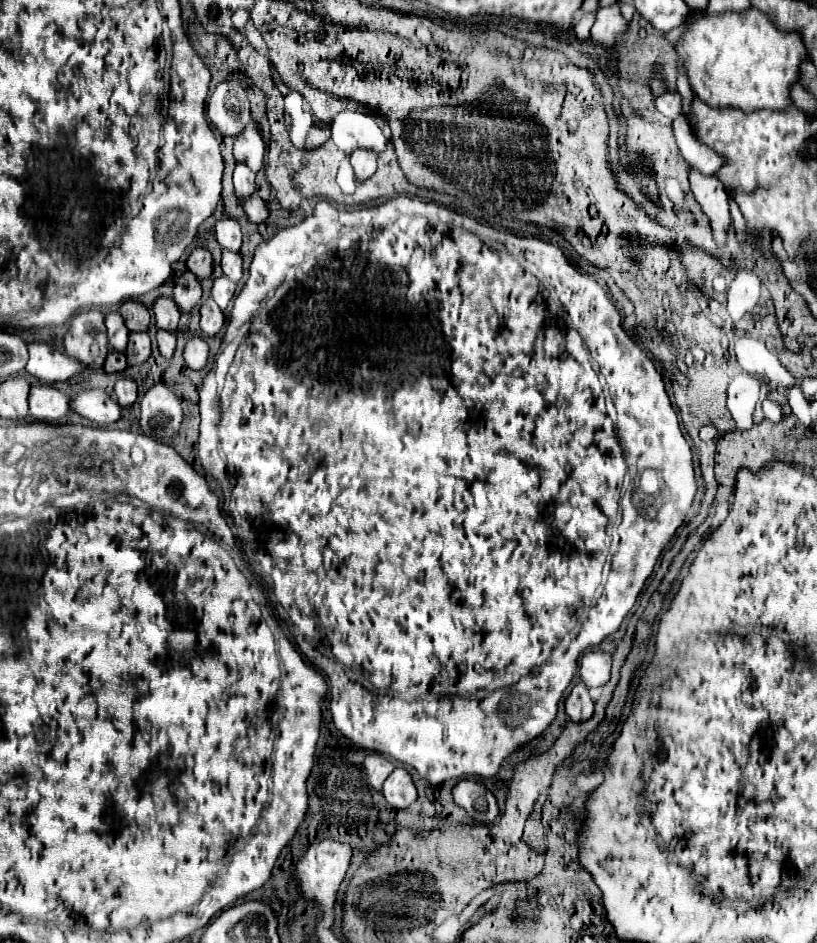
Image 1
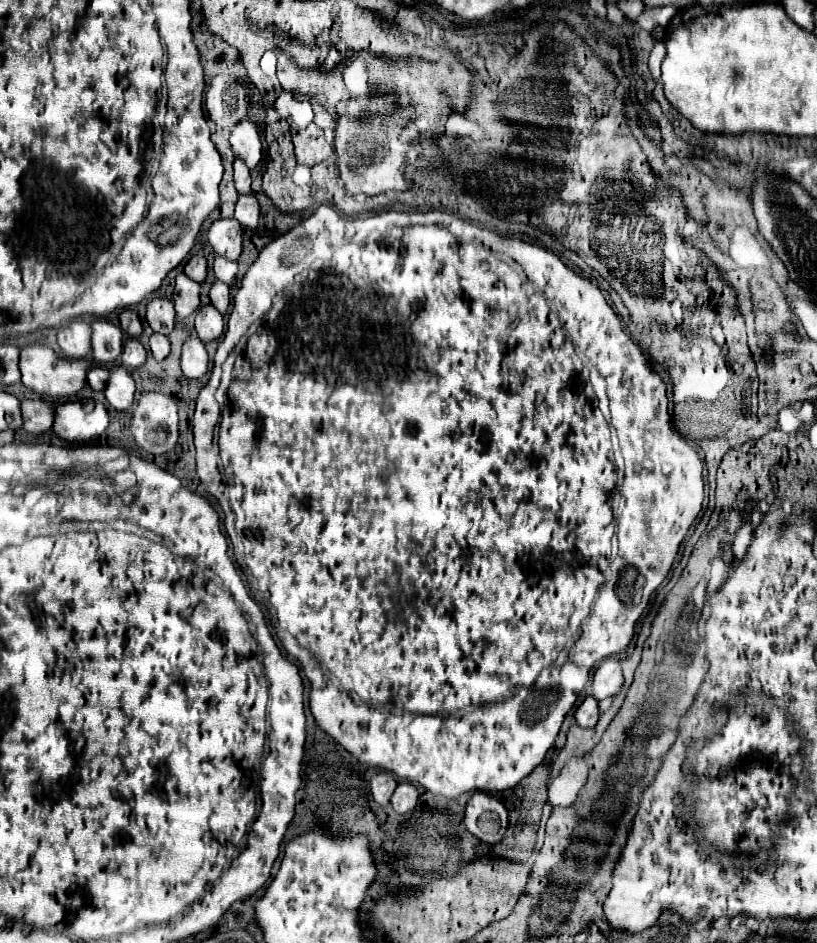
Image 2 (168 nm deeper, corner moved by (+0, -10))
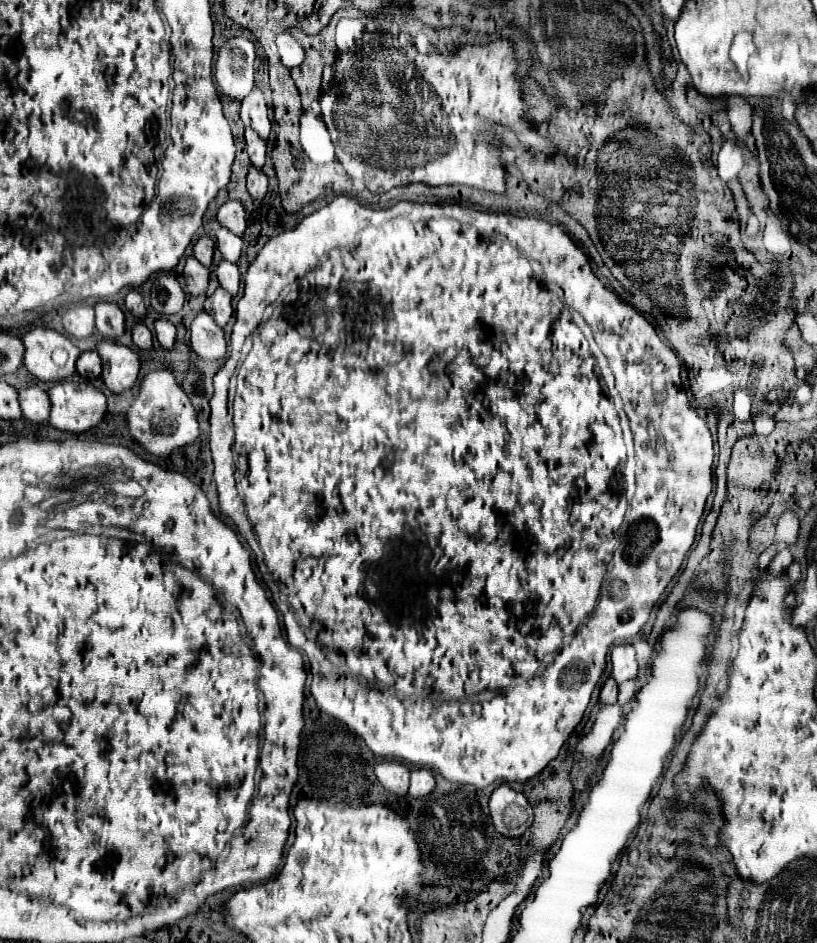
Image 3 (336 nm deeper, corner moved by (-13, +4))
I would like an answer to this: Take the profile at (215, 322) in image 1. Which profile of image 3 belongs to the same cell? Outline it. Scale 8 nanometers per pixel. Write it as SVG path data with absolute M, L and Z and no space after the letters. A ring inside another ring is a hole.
M218 287L218 289L214 291L214 295L210 295L210 297L206 299L204 309L206 309L206 313L210 313L210 317L212 317L220 327L224 327L224 325L230 321L230 317L232 317L232 297L230 297L222 287Z

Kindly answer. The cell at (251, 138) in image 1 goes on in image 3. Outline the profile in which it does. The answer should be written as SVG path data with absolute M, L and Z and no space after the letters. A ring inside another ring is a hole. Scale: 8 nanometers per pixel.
M254 87L254 91L242 99L240 117L246 127L252 127L256 133L260 133L262 139L268 139L268 135L270 135L268 107L266 107L264 95L258 87Z

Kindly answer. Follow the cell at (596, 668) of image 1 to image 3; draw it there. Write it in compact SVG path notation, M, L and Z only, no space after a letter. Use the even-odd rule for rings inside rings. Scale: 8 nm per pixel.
M616 645L612 649L612 677L618 683L634 679L638 675L636 651L632 645Z

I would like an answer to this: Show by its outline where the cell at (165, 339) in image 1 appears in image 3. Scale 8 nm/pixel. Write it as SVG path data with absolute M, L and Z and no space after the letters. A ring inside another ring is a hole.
M156 319L156 339L162 347L172 347L176 341L176 327L166 319Z

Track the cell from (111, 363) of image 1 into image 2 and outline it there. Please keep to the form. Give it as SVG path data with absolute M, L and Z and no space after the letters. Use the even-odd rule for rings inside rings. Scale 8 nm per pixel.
M93 365L89 369L89 387L95 391L103 391L109 379L109 369L101 367L101 365Z

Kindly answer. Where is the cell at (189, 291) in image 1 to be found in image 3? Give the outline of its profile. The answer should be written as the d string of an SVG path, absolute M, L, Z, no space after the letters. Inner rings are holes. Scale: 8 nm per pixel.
M188 257L186 265L184 265L184 279L186 279L186 287L190 295L202 295L208 287L208 275L210 271L206 267L202 267L202 263L196 257Z

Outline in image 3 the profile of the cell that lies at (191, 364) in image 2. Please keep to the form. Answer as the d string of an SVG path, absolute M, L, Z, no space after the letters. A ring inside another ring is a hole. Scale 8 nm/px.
M206 311L198 313L190 325L190 343L198 357L206 361L218 361L226 355L224 331L218 327Z

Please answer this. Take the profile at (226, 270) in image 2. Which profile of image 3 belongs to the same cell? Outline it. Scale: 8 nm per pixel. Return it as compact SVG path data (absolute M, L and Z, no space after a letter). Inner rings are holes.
M220 227L216 231L216 247L218 251L222 253L222 257L230 263L236 263L238 257L240 257L240 251L242 251L242 239L234 233L230 233L228 229Z

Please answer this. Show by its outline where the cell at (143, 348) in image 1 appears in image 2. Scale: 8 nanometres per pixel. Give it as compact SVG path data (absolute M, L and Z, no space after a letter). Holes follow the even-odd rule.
M127 339L123 345L123 353L121 353L121 367L125 367L127 371L141 367L145 363L145 349L139 343L139 339Z

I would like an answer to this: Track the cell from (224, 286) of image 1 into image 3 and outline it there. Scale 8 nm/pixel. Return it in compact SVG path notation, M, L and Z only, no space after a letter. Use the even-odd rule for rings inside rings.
M220 261L220 265L216 267L216 277L218 277L220 287L226 289L230 295L236 295L236 293L238 293L238 287L240 287L240 273L238 273L238 267L236 267L234 263Z

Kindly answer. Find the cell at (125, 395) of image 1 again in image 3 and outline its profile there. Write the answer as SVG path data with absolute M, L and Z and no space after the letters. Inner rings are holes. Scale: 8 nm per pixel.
M102 339L96 345L96 353L102 357L102 381L112 393L122 393L136 383L140 371L140 359L136 351Z

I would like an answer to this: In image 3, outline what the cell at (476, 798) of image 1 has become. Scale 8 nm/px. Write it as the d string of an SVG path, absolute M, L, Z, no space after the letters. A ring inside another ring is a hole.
M508 785L494 789L490 797L490 817L496 831L510 839L522 837L534 823L534 811L528 799Z

